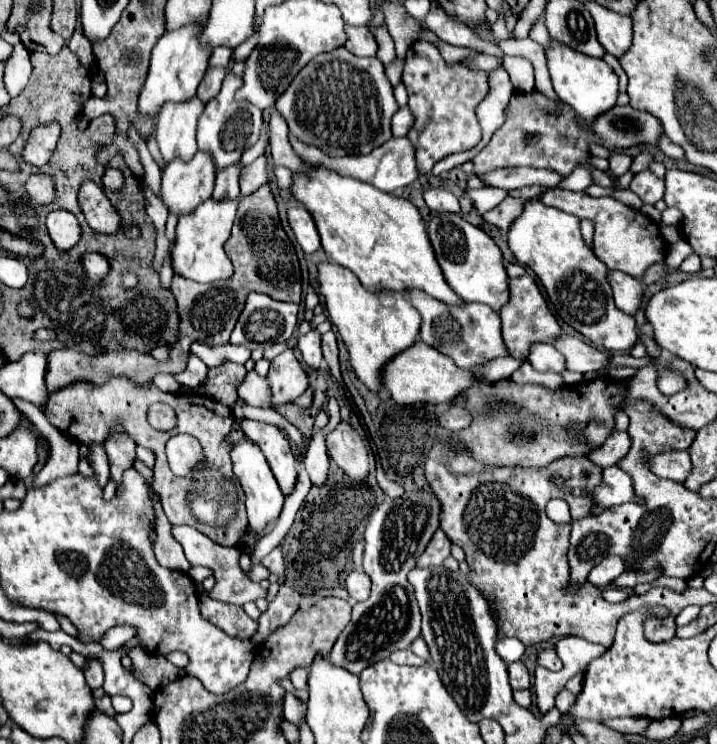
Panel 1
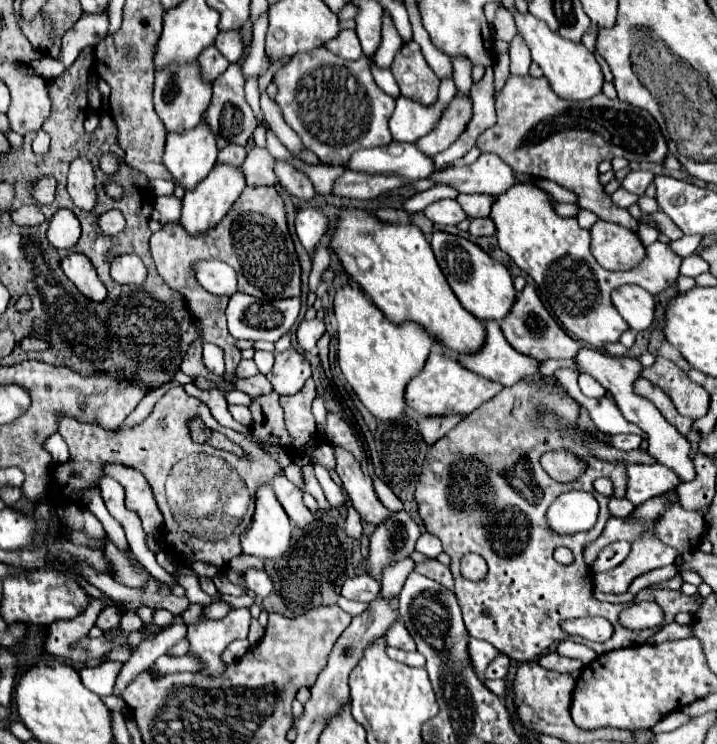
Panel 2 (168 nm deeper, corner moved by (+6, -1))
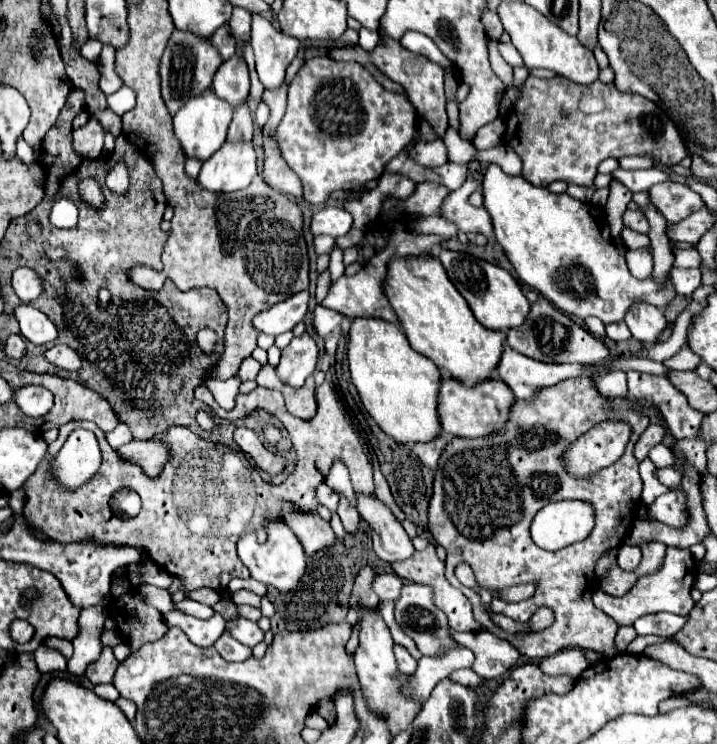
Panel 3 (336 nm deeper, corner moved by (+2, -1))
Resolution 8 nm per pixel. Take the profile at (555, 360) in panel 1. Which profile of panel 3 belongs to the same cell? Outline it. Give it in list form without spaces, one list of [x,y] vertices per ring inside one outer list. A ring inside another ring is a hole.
[[[658,444],[649,452],[649,458],[657,468],[669,468],[673,465],[675,457],[664,444]]]

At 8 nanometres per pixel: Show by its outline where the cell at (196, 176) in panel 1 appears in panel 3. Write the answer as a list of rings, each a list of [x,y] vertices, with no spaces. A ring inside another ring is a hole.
[[[212,88],[190,98],[176,114],[174,114],[174,132],[180,140],[186,156],[196,156],[200,160],[208,160],[226,140],[226,132],[232,120],[232,108],[226,100],[218,98]]]

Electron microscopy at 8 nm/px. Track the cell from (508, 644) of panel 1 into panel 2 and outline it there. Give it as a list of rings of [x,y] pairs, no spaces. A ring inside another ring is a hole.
[[[470,638],[470,658],[474,660],[474,668],[480,676],[484,676],[484,670],[488,668],[490,660],[494,660],[498,656],[502,656],[502,652],[496,650],[490,642]]]

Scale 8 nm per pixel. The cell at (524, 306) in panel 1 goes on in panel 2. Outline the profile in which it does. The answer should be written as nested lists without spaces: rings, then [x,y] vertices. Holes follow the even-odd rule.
[[[524,286],[524,290],[516,296],[514,306],[510,308],[510,312],[500,320],[500,328],[508,340],[508,344],[518,350],[520,354],[526,354],[530,358],[536,360],[546,360],[546,358],[574,358],[574,354],[578,352],[580,344],[576,340],[572,340],[554,320],[552,316],[546,312],[544,304],[540,306],[540,298],[536,294],[536,290],[532,286]]]

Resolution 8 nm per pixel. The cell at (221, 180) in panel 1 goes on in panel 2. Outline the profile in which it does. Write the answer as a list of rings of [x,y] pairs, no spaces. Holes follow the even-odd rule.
[[[228,144],[224,150],[218,152],[218,164],[228,164],[234,168],[240,168],[244,158],[246,158],[246,148],[236,144]]]

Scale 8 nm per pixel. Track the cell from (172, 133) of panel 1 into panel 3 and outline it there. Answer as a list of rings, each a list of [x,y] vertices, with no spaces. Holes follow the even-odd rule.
[[[174,30],[168,40],[168,46],[164,50],[162,62],[160,62],[162,98],[164,98],[170,114],[174,114],[186,100],[190,100],[198,92],[204,92],[206,88],[210,88],[212,78],[220,64],[222,64],[222,58],[218,54],[218,50],[212,46],[210,38],[200,38],[188,30]]]

